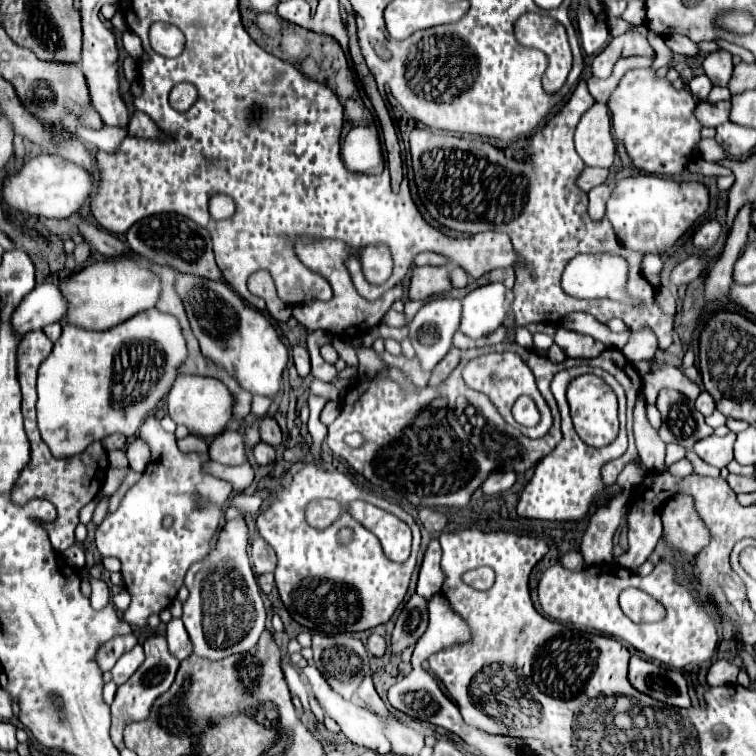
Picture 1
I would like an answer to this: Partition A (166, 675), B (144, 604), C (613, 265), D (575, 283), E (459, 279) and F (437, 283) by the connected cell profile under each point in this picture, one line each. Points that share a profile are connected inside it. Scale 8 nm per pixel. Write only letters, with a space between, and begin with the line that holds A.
A
B
C D
E
F

